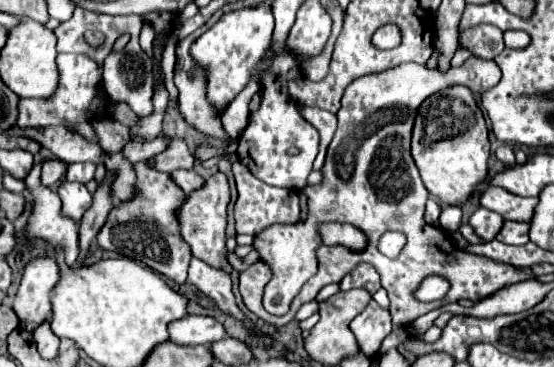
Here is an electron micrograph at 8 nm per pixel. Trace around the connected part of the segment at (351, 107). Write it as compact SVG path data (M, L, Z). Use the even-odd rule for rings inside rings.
M471 56L464 65L460 67L450 67L448 71L440 71L440 69L428 69L426 65L398 65L392 67L388 71L382 73L374 73L374 75L364 75L360 79L356 79L354 83L350 83L344 91L342 97L342 107L338 111L338 131L328 147L328 155L326 155L326 163L322 167L324 171L324 181L320 185L308 185L304 189L306 201L300 201L300 221L296 221L296 225L270 225L270 229L264 229L264 233L258 233L254 237L252 247L258 251L260 261L256 261L250 269L246 269L240 275L240 295L244 305L262 321L282 327L286 323L290 323L296 315L296 311L300 309L302 303L312 301L318 291L324 285L330 283L340 283L358 263L370 263L374 265L374 269L378 269L380 277L382 277L382 287L388 291L390 297L390 313L392 313L392 321L394 325L410 325L416 317L442 307L446 303L454 303L458 299L470 299L470 301L480 301L484 297L494 295L496 291L520 283L520 281L528 281L532 279L530 273L520 271L512 265L504 265L504 263L496 263L490 261L486 257L480 255L472 255L472 253L464 253L460 249L454 247L454 243L446 237L444 231L436 229L436 227L428 227L424 223L424 205L430 197L428 189L422 185L422 179L418 175L418 169L414 165L414 159L410 155L410 137L412 137L412 125L418 113L418 107L432 95L438 93L446 87L452 85L464 85L468 89L472 89L474 93L484 93L488 89L492 89L496 83L500 81L500 69L494 61L486 61L480 57ZM322 223L350 223L356 229L360 229L366 239L368 245L364 251L350 251L344 245L334 245L334 247L326 247L322 245L320 233L318 233L318 225ZM386 229L396 229L400 233L406 235L406 245L400 251L398 259L386 259L380 251L378 251L378 239ZM428 275L440 275L450 283L450 291L446 293L446 297L438 299L438 301L430 301L430 303L422 303L414 297L414 291L418 289L418 285L422 283L424 277Z

